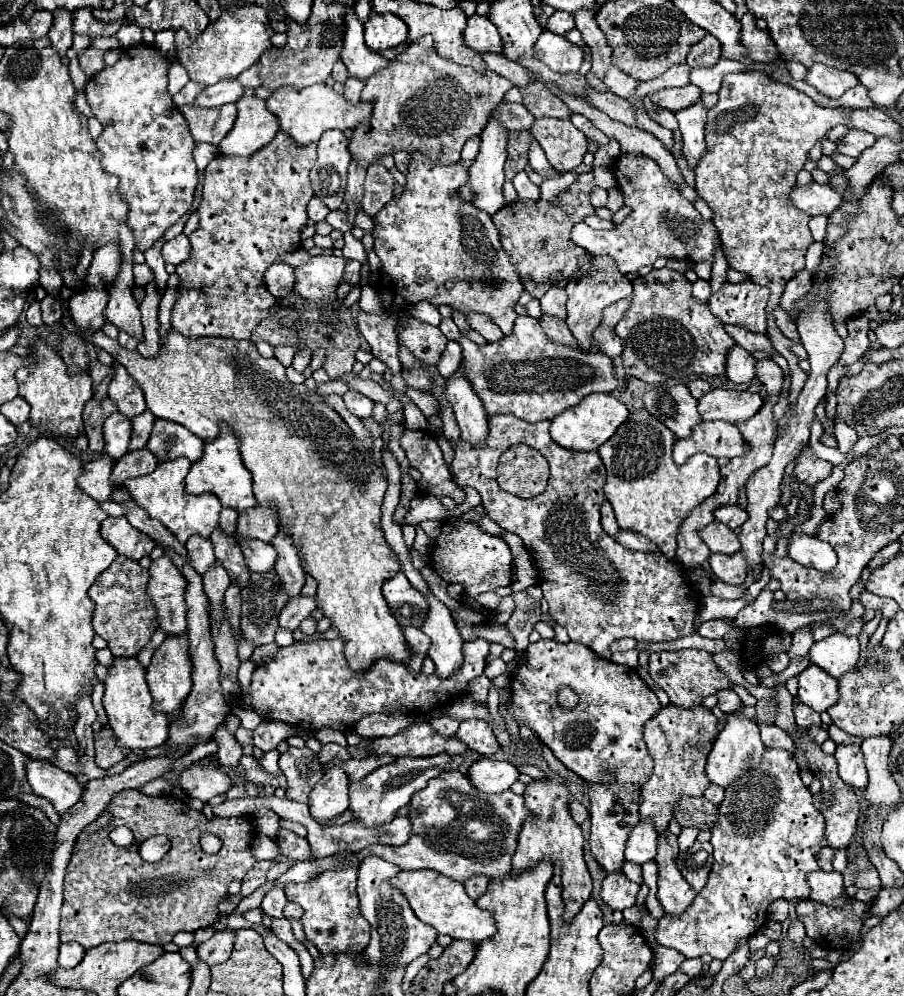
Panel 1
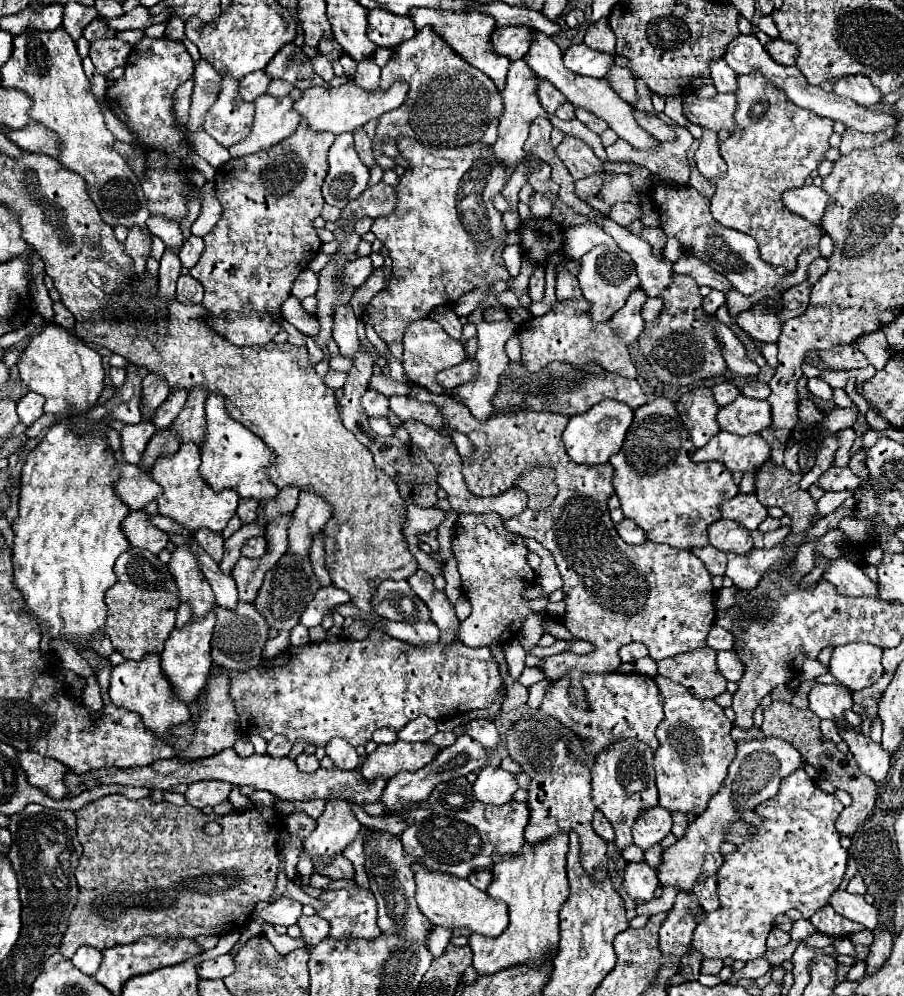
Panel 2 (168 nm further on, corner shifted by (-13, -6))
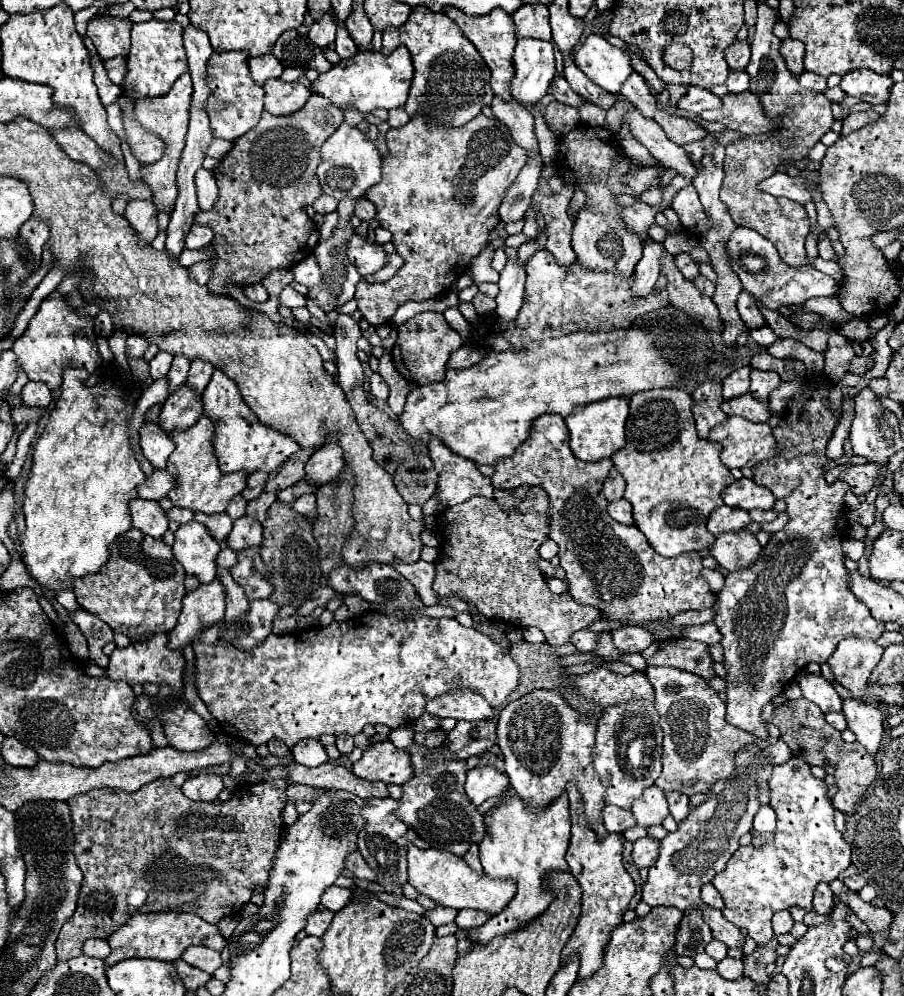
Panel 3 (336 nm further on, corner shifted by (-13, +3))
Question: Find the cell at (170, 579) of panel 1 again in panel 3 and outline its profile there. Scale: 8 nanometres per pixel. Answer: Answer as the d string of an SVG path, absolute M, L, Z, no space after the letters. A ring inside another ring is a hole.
M189 521L185 525L181 525L177 531L175 531L175 543L173 543L173 553L175 557L179 559L179 563L183 565L183 569L189 573L189 575L195 575L201 583L211 583L215 579L215 573L217 573L217 565L215 565L215 559L217 559L217 553L221 551L221 545L211 537L209 529L197 521Z

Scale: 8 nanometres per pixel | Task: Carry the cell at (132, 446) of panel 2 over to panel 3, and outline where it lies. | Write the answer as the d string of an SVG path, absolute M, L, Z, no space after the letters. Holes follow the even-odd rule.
M145 423L139 435L145 459L149 459L155 469L165 469L167 459L175 449L175 443L171 441L169 433L165 433L157 423Z

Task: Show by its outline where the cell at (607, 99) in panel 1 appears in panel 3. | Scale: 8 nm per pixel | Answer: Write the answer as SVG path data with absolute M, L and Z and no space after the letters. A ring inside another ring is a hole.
M659 109L653 119L663 127L667 137L677 145L685 145L685 143L699 141L699 139L707 137L707 131L703 127L699 127L695 121L667 115L663 109Z

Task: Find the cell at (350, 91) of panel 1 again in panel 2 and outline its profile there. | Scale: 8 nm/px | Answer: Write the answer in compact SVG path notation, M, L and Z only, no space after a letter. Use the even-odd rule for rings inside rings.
M373 60L359 62L353 82L363 90L375 92L375 90L379 90L379 72L381 72L381 68Z

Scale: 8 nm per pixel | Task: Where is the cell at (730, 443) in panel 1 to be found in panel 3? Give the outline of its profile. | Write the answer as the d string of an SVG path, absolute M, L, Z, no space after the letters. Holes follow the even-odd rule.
M727 417L715 427L709 441L723 445L721 461L731 467L755 467L777 455L777 441L767 423L751 423L743 417Z

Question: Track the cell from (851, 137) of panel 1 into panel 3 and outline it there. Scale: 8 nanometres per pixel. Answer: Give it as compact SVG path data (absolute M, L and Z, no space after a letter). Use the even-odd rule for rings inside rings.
M861 111L861 113L851 113L847 119L843 119L843 133L841 135L849 135L861 127L865 127L867 123L875 121L879 115L873 111Z

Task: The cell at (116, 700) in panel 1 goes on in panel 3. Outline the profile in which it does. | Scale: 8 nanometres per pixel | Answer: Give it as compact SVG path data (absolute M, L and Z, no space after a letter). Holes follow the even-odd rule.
M157 633L149 635L145 641L133 641L125 649L115 649L107 667L107 677L113 681L125 683L167 683L171 689L179 691L183 687L183 669L185 657L181 651L171 651L167 647L167 635Z

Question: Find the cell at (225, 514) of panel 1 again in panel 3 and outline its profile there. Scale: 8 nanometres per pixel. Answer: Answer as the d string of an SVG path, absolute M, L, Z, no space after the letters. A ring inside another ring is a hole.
M263 471L251 473L249 479L247 479L247 487L243 489L241 495L243 495L247 501L251 501L251 499L259 497L259 493L263 491L263 485L265 485L265 483L267 483L267 473L263 473Z

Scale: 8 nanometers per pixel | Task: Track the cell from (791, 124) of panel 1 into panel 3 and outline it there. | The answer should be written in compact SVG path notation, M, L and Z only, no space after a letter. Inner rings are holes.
M759 3L759 17L755 25L755 35L751 43L751 61L747 65L747 73L751 75L751 91L757 91L765 113L775 119L781 113L789 113L783 117L779 133L767 141L751 141L741 139L727 145L725 155L725 177L721 185L721 201L727 205L733 221L737 225L755 229L763 237L767 237L779 251L781 259L791 267L807 265L809 259L805 255L805 237L809 233L809 217L803 205L789 199L775 199L767 193L757 191L757 183L771 177L775 169L785 161L807 159L809 149L831 129L833 113L831 101L823 93L815 93L811 89L803 89L797 83L797 77L789 73L783 55L779 53L781 39L775 37L773 25L779 21L775 9L767 3Z

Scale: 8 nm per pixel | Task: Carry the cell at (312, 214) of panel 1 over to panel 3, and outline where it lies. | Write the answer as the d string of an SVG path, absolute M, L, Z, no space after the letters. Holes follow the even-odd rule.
M321 195L319 199L315 199L313 209L315 209L315 213L319 213L319 215L327 215L327 213L331 213L331 211L337 209L337 201L335 201L333 197L329 197L329 195Z

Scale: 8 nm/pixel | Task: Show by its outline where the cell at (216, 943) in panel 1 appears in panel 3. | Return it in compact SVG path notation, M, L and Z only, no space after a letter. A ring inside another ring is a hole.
M191 947L191 949L185 949L183 957L189 965L213 975L213 971L221 965L221 957L215 949L207 949L207 947Z

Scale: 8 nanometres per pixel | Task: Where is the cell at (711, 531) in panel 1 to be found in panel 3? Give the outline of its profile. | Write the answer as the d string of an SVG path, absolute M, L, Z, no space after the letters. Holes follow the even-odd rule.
M721 505L719 509L715 509L715 511L709 515L707 529L709 529L713 535L721 535L721 533L725 533L725 531L741 531L747 523L751 523L751 517L749 517L749 513L747 513L745 509Z

